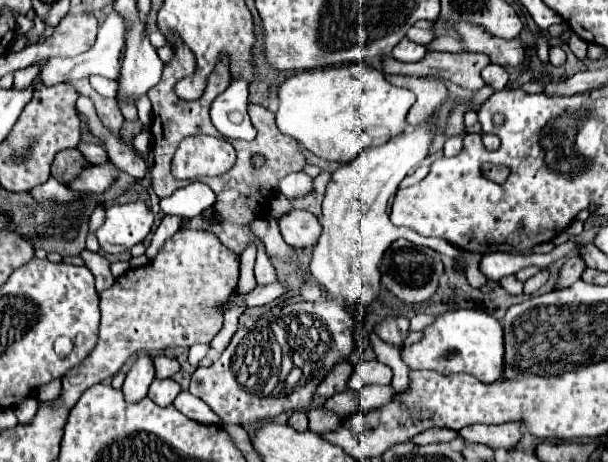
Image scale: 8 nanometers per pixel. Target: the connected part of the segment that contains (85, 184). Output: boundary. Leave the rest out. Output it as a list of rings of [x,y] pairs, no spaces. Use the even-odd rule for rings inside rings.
[[[101,164],[101,166],[89,166],[83,174],[77,176],[77,180],[73,180],[69,184],[71,190],[89,190],[89,192],[103,192],[113,180],[115,180],[115,170],[109,164]]]

